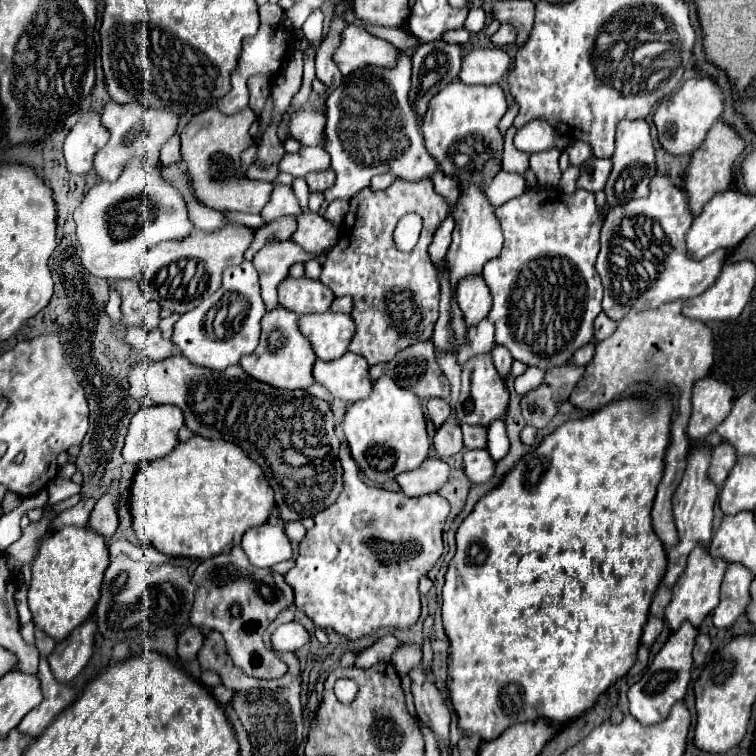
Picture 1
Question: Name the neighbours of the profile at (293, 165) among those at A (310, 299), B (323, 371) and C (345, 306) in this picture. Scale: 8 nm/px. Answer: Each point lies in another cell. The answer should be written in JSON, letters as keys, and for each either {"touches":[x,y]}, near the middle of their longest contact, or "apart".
{"A":"apart","B":"apart","C":"apart"}

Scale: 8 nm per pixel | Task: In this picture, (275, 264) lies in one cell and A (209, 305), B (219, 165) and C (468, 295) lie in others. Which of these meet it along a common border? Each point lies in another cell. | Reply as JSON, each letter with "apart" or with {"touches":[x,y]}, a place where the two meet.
{"A":{"touches":[259,285]},"B":"apart","C":"apart"}

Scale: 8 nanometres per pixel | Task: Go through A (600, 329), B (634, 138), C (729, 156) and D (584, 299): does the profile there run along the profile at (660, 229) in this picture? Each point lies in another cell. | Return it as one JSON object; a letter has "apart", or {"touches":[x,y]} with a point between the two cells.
{"A":{"touches":[609,316]},"B":{"touches":[637,198]},"C":{"touches":[687,198]},"D":{"touches":[597,270]}}

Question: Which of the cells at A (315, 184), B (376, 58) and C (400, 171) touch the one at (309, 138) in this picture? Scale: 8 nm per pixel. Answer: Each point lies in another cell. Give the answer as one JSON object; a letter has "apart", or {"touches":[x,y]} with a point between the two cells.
{"A":"apart","B":"apart","C":{"touches":[325,130]}}

